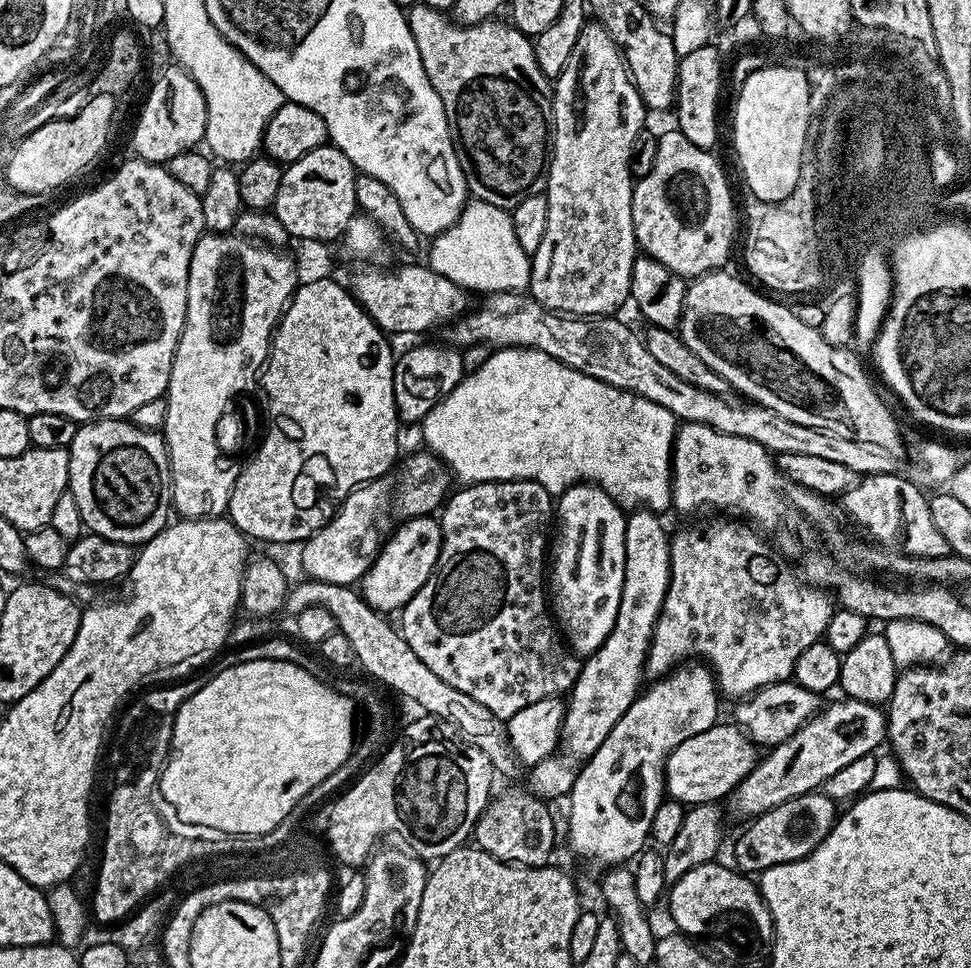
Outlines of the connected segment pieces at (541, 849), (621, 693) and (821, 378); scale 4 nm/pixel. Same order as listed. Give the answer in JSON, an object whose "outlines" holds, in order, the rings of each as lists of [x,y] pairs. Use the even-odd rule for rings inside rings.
{"outlines":[[[[523,791],[512,792],[509,796],[497,795],[489,803],[476,824],[474,844],[507,864],[518,864],[521,868],[543,868],[551,861],[548,859],[556,844],[556,824],[548,809],[551,807],[541,797],[532,795],[531,791]]],[[[636,510],[624,525],[624,581],[614,630],[600,649],[581,663],[576,685],[566,696],[560,739],[563,751],[573,761],[587,760],[606,742],[606,734],[614,730],[618,718],[630,710],[641,691],[640,679],[646,676],[644,660],[670,582],[670,532],[660,520],[655,512]]],[[[713,270],[707,272],[704,276],[695,277],[688,284],[688,293],[684,299],[684,309],[680,315],[678,331],[682,342],[686,342],[686,346],[690,346],[690,350],[694,350],[694,354],[698,354],[698,358],[702,358],[702,362],[706,362],[706,366],[710,366],[710,370],[722,374],[722,378],[726,378],[726,382],[730,382],[737,393],[740,391],[744,395],[741,397],[782,414],[782,418],[790,418],[790,422],[798,422],[802,426],[824,428],[827,432],[833,432],[842,438],[852,438],[858,442],[868,442],[874,446],[896,450],[896,447],[900,444],[900,428],[896,425],[896,420],[892,417],[891,410],[884,405],[883,398],[876,393],[875,386],[868,381],[868,372],[860,365],[861,357],[851,347],[835,348],[833,344],[826,342],[826,338],[820,333],[819,328],[806,326],[806,323],[796,316],[791,307],[787,308],[786,305],[779,304],[776,300],[767,300],[763,296],[763,294],[765,295],[763,291],[760,291],[761,293],[755,292],[751,288],[753,285],[747,279],[745,280],[739,280],[738,277],[731,276],[728,270]]]]}

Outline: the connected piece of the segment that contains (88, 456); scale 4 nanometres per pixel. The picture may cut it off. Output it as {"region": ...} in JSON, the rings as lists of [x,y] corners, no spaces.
{"region":[[[131,419],[122,420],[94,420],[84,422],[77,427],[74,434],[74,442],[68,448],[68,457],[70,458],[70,474],[68,475],[68,491],[74,494],[74,498],[78,501],[78,510],[82,510],[82,522],[85,529],[93,536],[101,536],[102,538],[110,538],[110,542],[122,542],[133,546],[143,546],[147,544],[150,538],[154,538],[170,523],[168,512],[173,511],[172,506],[172,471],[170,470],[170,462],[168,461],[168,447],[164,445],[163,435],[159,431],[140,428],[132,423]]]}

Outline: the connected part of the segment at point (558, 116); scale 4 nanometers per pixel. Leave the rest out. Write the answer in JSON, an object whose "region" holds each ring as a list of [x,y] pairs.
{"region":[[[595,22],[585,23],[582,34],[578,34],[578,42],[574,42],[574,54],[570,54],[570,62],[566,62],[566,70],[555,77],[554,91],[552,93],[552,151],[548,166],[548,217],[546,218],[546,234],[542,234],[542,243],[531,256],[532,273],[528,275],[527,287],[530,289],[532,299],[538,301],[549,312],[559,312],[566,316],[606,316],[615,313],[629,299],[632,290],[632,267],[638,255],[636,231],[632,221],[632,190],[634,177],[630,174],[630,142],[634,142],[634,134],[638,134],[645,127],[644,115],[646,109],[636,84],[628,74],[628,65],[624,63],[624,55],[620,47],[610,38],[604,27]]]}

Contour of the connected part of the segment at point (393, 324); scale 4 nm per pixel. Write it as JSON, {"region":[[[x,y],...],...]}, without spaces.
{"region":[[[364,262],[352,276],[350,291],[364,307],[364,313],[376,321],[381,332],[424,332],[427,328],[436,328],[439,324],[463,316],[469,311],[469,293],[460,284],[442,278],[427,263],[404,264],[397,272],[387,272],[384,266],[373,266]]]}

